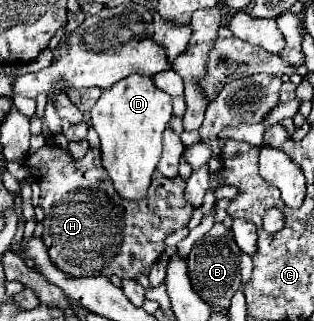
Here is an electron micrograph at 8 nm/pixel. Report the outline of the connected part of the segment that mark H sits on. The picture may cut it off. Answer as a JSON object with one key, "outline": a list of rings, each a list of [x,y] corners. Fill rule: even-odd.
{"outline":[[[45,145],[37,149],[35,153],[29,153],[29,157],[25,159],[25,165],[41,185],[41,207],[47,213],[43,219],[45,231],[41,239],[47,247],[49,259],[53,261],[57,269],[59,267],[91,267],[91,261],[99,261],[99,263],[109,263],[107,267],[111,269],[107,269],[105,273],[107,277],[117,275],[121,279],[123,277],[135,279],[139,273],[147,275],[151,265],[165,251],[165,237],[181,227],[187,227],[193,213],[193,207],[187,205],[183,197],[185,181],[181,177],[167,179],[157,171],[153,173],[153,181],[145,199],[141,201],[121,199],[101,165],[101,151],[97,147],[89,147],[85,157],[77,161],[65,149],[55,147],[55,145]]]}

